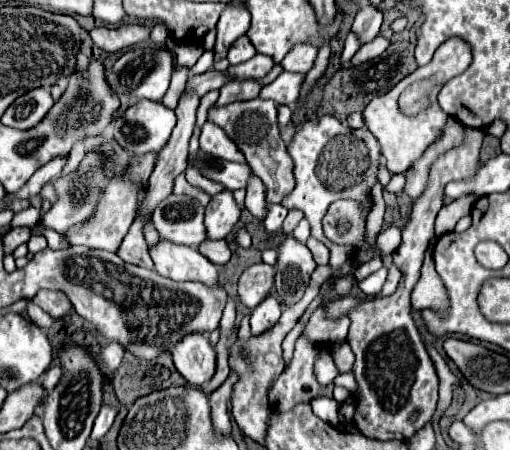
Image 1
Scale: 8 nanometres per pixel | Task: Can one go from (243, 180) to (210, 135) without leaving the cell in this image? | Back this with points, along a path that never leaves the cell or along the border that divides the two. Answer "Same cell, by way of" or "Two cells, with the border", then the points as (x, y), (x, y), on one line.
Two cells, with the border (200, 149), (205, 154), (217, 158), (222, 158), (228, 161), (246, 163)

